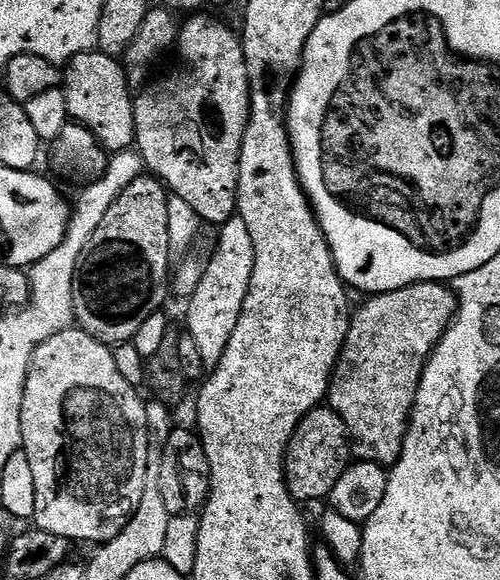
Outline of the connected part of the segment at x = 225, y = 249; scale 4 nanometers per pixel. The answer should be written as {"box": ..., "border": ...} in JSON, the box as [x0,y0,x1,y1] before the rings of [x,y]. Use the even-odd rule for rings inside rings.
{"box":[187,217,255,368],"border":[[[241,217],[230,218],[220,230],[217,251],[210,256],[209,263],[203,266],[194,294],[187,302],[187,333],[195,336],[195,344],[199,344],[199,356],[209,368],[216,366],[223,356],[227,340],[231,340],[231,332],[235,332],[235,324],[239,324],[239,312],[243,308],[243,300],[247,296],[247,288],[251,284],[255,268],[255,244],[247,232],[247,224],[243,224]]]}

